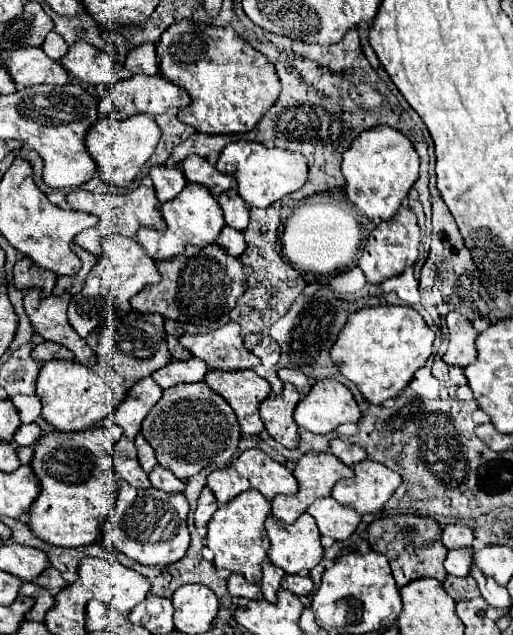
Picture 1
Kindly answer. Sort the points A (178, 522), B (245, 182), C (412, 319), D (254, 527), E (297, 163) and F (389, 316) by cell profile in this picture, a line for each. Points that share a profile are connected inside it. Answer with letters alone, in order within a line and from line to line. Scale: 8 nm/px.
A
B E
C F
D

